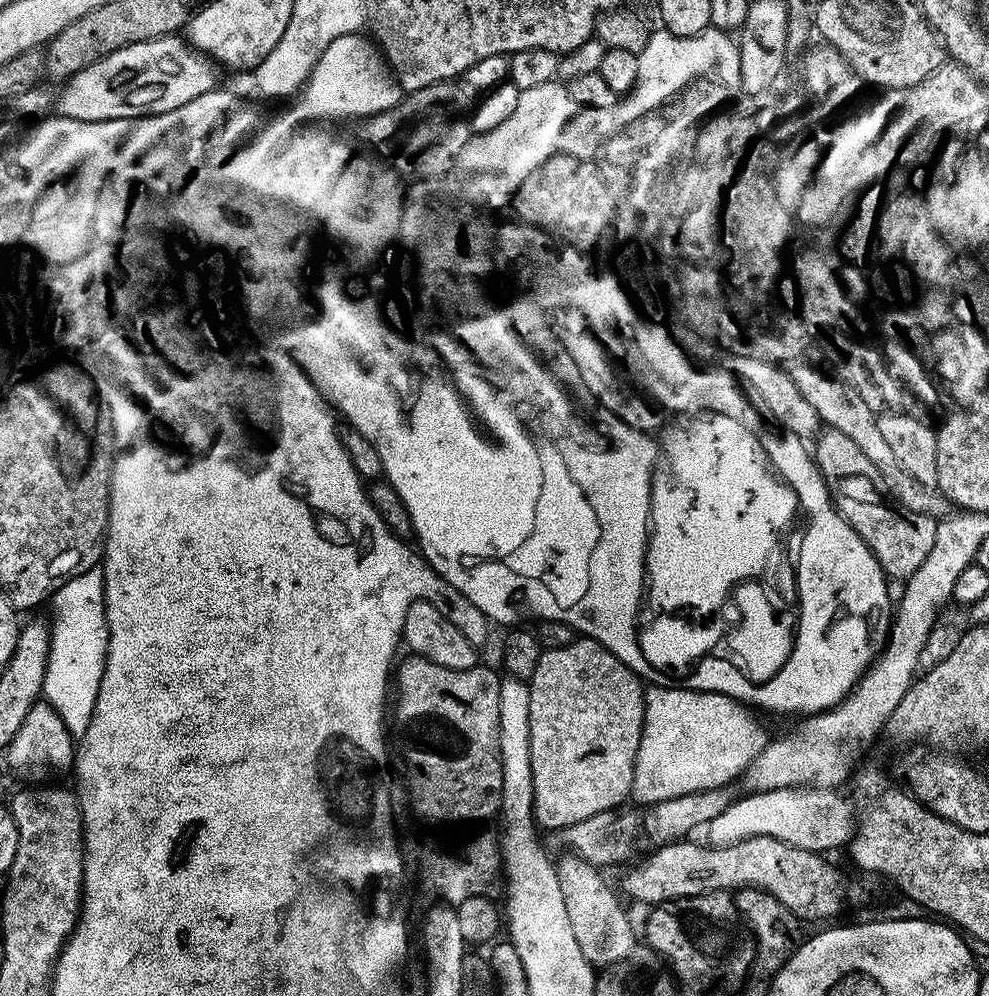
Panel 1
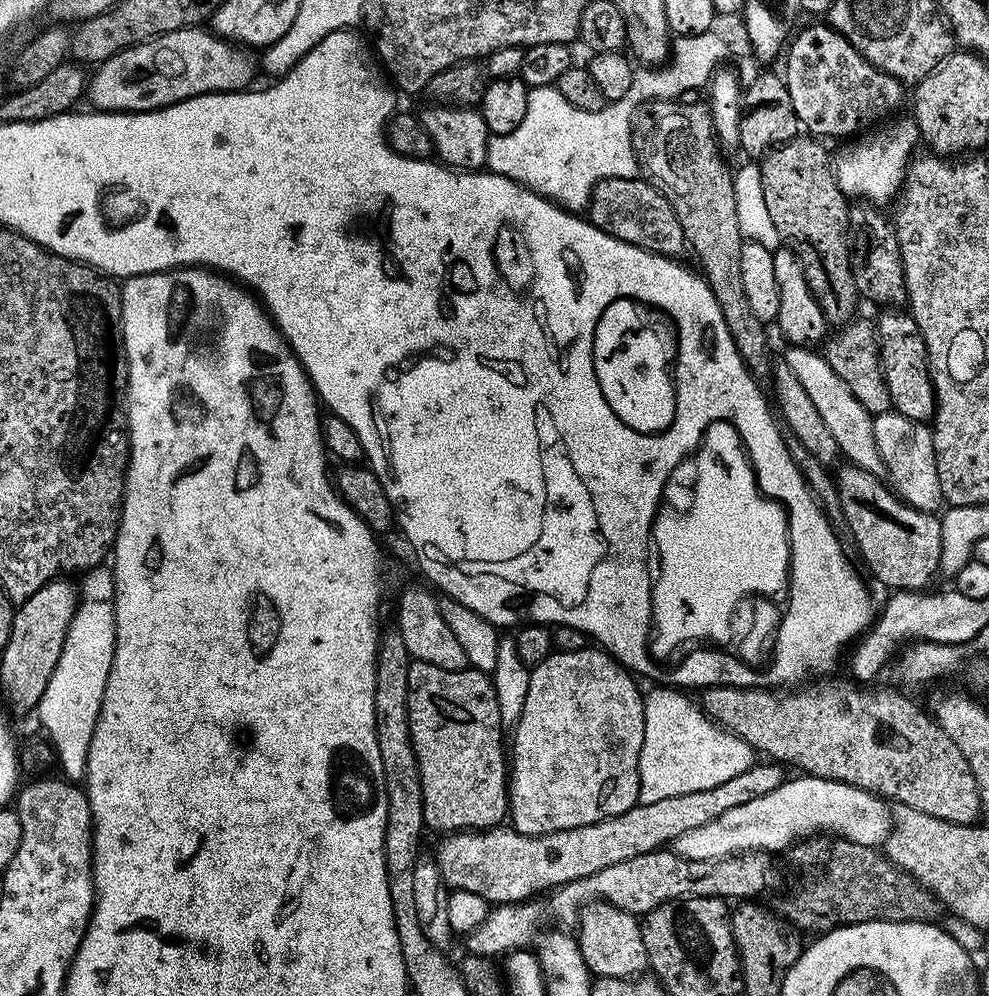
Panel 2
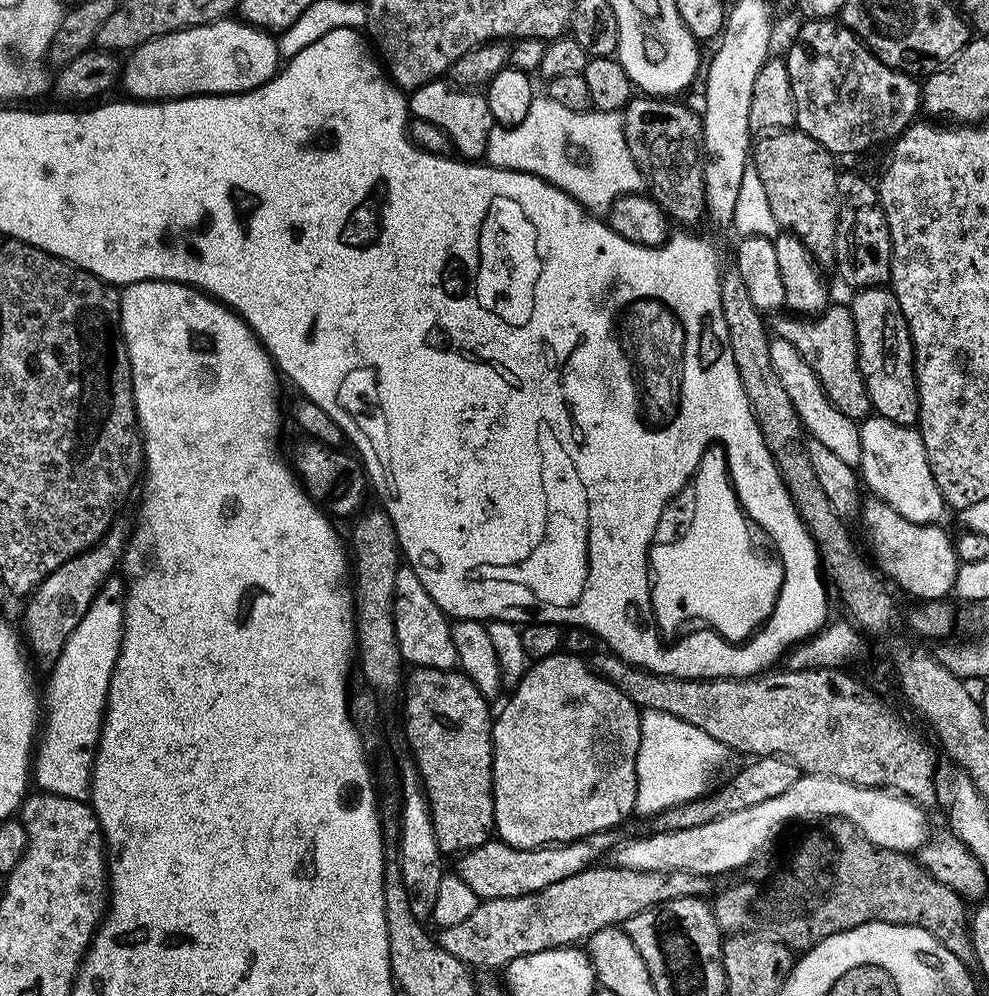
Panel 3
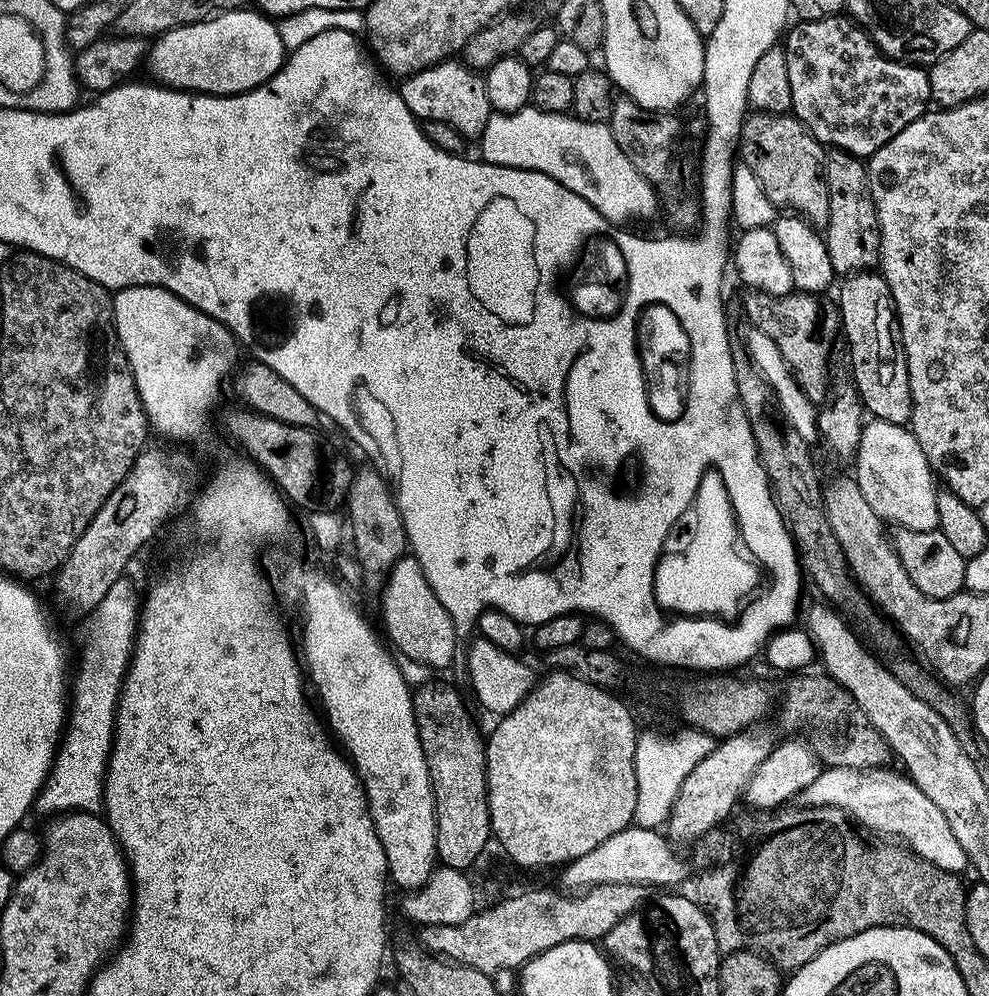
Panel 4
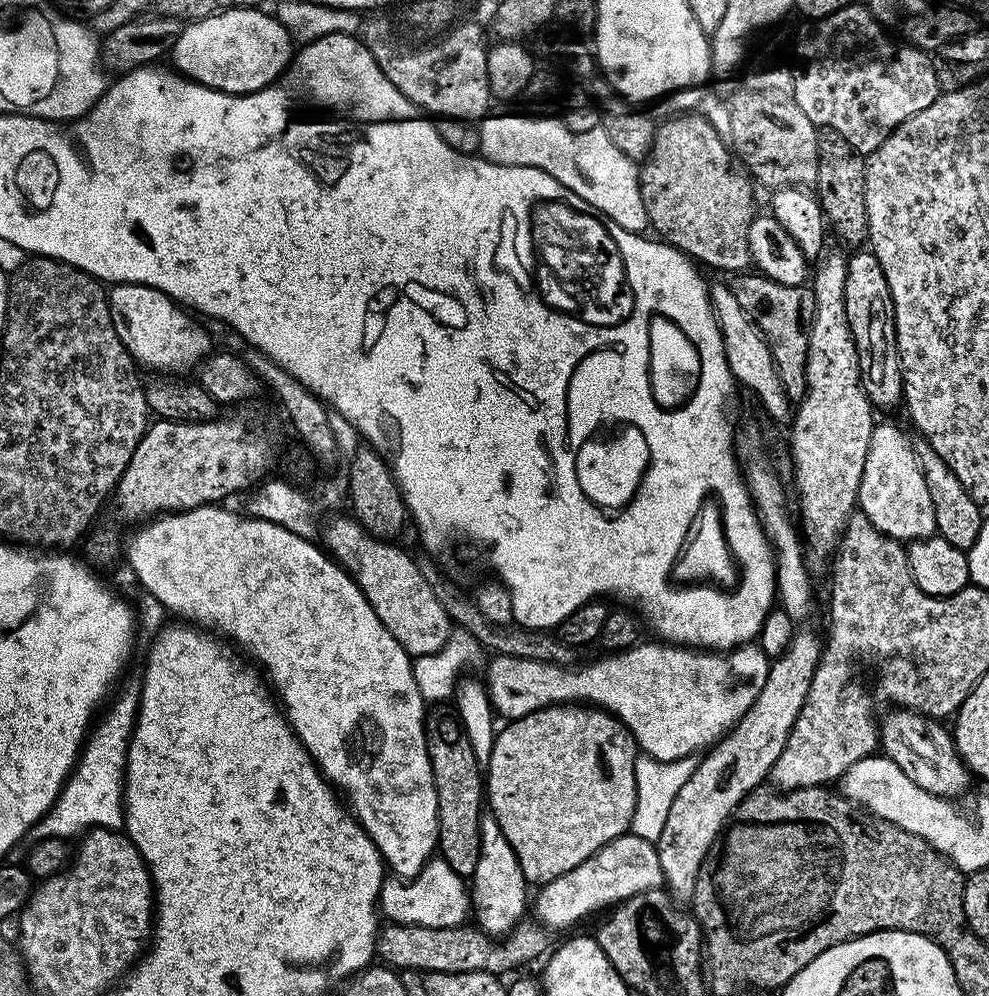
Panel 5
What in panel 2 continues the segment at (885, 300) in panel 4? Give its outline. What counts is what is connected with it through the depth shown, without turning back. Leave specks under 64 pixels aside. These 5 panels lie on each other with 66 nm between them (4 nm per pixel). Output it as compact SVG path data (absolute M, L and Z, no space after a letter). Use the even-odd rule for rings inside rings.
M884 310L880 316L880 324L875 325L876 335L880 342L880 371L884 373L884 385L892 408L901 412L911 420L931 421L936 415L936 391L932 388L932 375L928 373L928 355L922 334L914 322L914 318L904 310Z

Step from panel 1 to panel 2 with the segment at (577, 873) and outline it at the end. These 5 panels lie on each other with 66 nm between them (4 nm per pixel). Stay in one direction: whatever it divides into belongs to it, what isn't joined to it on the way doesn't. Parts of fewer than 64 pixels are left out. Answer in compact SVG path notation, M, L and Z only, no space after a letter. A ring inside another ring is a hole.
M593 902L587 904L580 911L580 919L578 921L580 936L578 935L578 943L582 958L586 962L588 971L593 977L613 976L614 978L636 978L641 975L640 971L645 971L648 968L648 955L646 954L646 946L642 942L640 925L641 921L633 913L618 910L613 904Z

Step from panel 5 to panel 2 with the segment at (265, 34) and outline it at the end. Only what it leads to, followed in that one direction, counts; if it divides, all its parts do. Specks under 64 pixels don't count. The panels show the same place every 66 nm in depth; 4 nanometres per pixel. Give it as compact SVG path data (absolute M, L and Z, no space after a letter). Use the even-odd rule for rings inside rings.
M204 26L179 28L165 36L156 36L145 44L114 54L91 73L87 81L86 100L93 109L101 112L153 112L155 108L165 108L188 100L191 96L205 96L207 92L238 92L249 87L248 84L258 72L258 60L249 49L224 40Z

